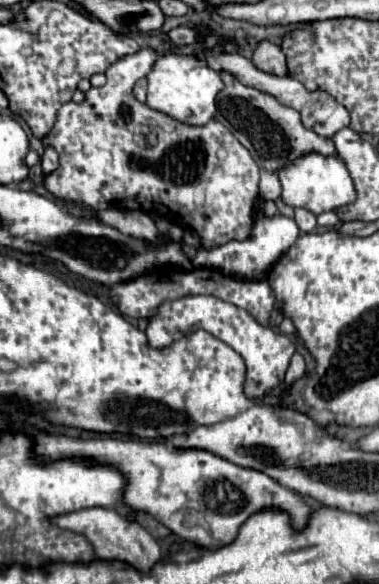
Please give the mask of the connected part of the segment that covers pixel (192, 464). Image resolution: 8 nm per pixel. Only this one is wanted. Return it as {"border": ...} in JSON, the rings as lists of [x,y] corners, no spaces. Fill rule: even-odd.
{"border":[[[23,426],[37,440],[41,456],[89,456],[101,464],[113,464],[127,476],[125,502],[157,518],[171,528],[181,540],[201,548],[217,550],[235,540],[241,524],[261,510],[285,510],[295,530],[303,530],[313,514],[301,496],[283,488],[269,476],[257,470],[235,466],[211,452],[201,450],[173,450],[165,444],[123,442],[123,440],[81,440],[67,436],[53,436]]]}

